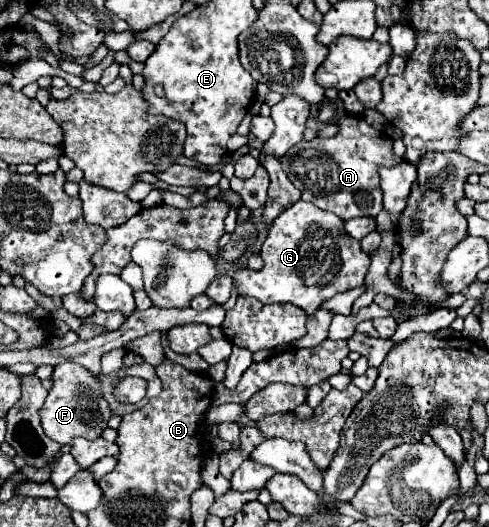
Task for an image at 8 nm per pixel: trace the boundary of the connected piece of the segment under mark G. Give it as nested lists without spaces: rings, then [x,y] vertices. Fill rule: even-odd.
[[[299,200],[297,204],[293,204],[285,212],[281,212],[281,216],[277,216],[277,220],[273,222],[273,230],[269,230],[269,236],[261,248],[261,258],[263,258],[265,266],[261,270],[251,270],[251,268],[235,270],[233,284],[235,284],[237,292],[241,296],[253,296],[263,304],[289,302],[289,304],[303,308],[307,314],[311,314],[313,310],[319,308],[321,302],[333,298],[335,294],[345,292],[345,290],[355,288],[355,286],[361,286],[369,266],[355,266],[355,240],[343,230],[343,226],[325,228],[325,220],[341,220],[341,218],[335,216],[333,212],[325,212],[325,210],[317,208],[315,204],[309,204],[303,200]],[[325,234],[335,234],[333,238],[337,238],[337,240],[333,240],[335,252],[333,252],[331,262],[327,262],[327,256],[325,256]]]

